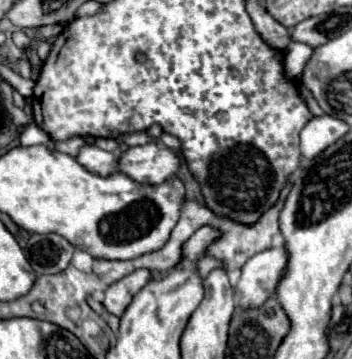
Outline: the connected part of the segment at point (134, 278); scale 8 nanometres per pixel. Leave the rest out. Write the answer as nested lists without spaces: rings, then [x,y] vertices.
[[[136,270],[128,276],[124,276],[122,280],[114,282],[112,286],[106,288],[104,292],[104,308],[114,314],[114,316],[122,316],[124,310],[128,308],[128,304],[132,302],[134,294],[150,280],[150,272],[148,270]]]

